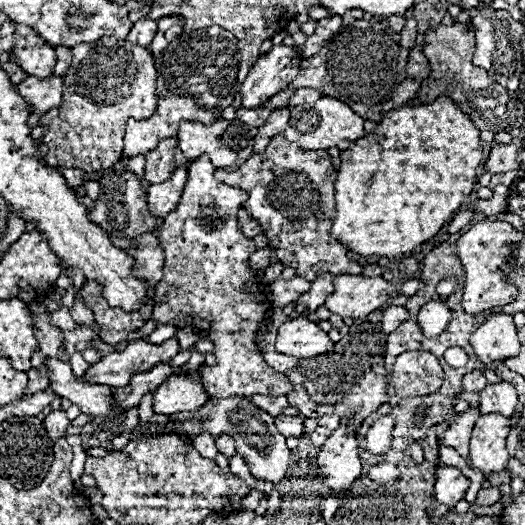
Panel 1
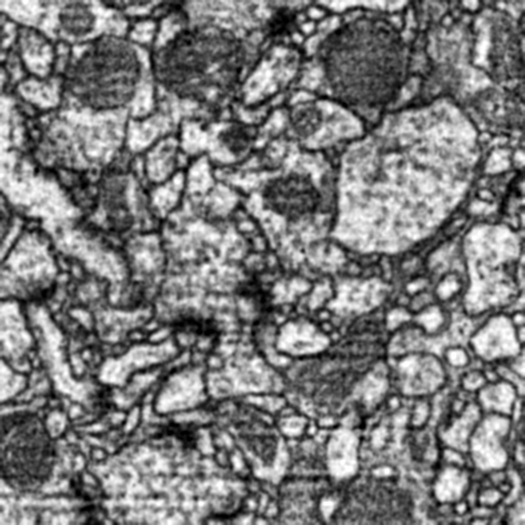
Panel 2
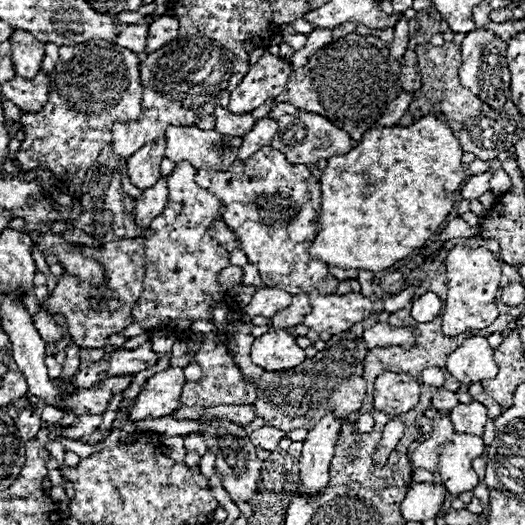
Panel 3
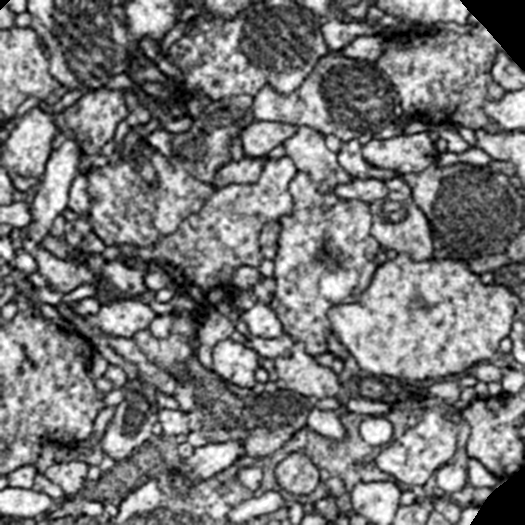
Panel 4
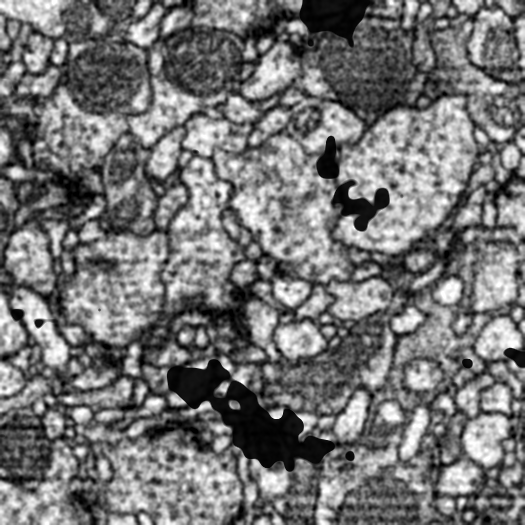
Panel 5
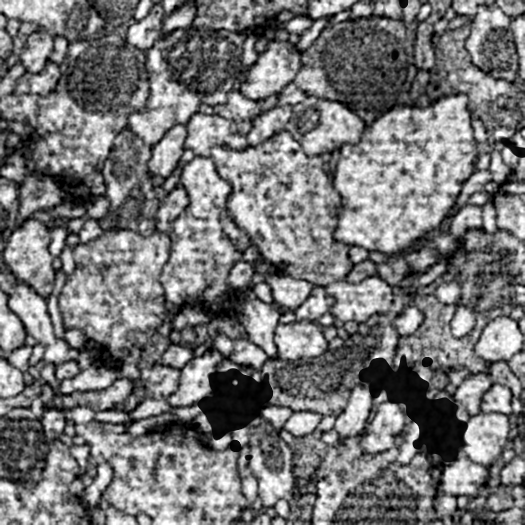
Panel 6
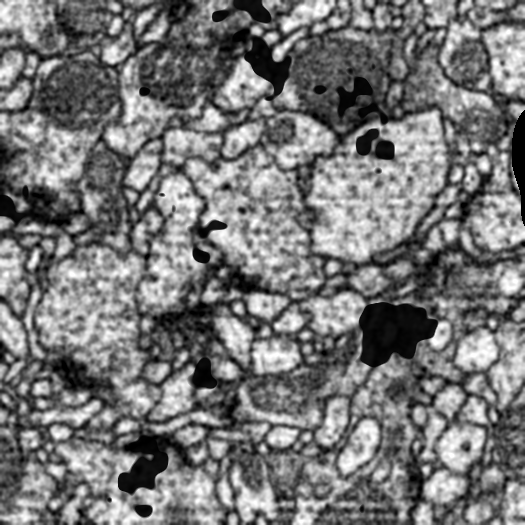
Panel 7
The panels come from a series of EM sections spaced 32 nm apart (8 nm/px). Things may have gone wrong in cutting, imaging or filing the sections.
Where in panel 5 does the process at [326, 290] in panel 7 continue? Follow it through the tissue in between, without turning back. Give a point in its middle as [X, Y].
[362, 273]

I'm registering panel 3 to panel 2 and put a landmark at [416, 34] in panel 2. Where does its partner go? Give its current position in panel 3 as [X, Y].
[406, 52]

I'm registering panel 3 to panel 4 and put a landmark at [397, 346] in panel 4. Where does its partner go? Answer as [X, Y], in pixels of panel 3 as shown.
[386, 231]

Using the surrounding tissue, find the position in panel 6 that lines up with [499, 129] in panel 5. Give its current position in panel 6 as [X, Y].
[499, 129]

